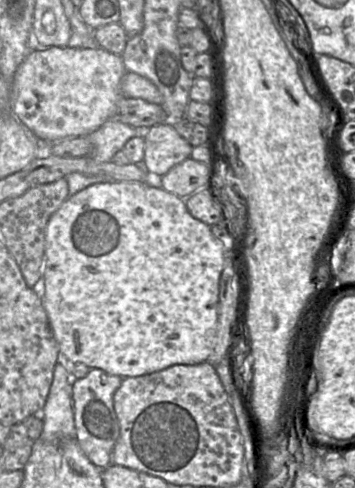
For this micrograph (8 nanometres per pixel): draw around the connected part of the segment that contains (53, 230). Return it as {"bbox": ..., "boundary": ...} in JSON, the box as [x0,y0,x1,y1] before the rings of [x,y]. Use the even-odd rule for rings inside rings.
{"bbox":[39,177,225,378],"boundary":[[[151,177],[151,181],[148,182],[113,181],[107,183],[97,183],[67,198],[60,206],[60,208],[56,212],[54,212],[54,214],[50,217],[46,227],[45,254],[44,254],[43,276],[42,276],[44,283],[43,283],[43,290],[39,292],[39,296],[42,300],[42,304],[47,314],[53,335],[56,339],[60,353],[62,354],[63,358],[65,359],[65,361],[67,361],[69,366],[70,364],[74,364],[74,363],[83,363],[89,368],[98,368],[110,375],[117,375],[121,378],[137,377],[154,372],[159,372],[161,370],[164,370],[168,367],[177,364],[196,365],[208,361],[215,347],[215,342],[216,342],[217,324],[219,317],[219,283],[220,283],[221,273],[224,267],[224,257],[225,257],[225,250],[221,245],[221,243],[213,236],[211,232],[211,226],[194,218],[189,213],[186,205],[183,203],[180,197],[177,197],[176,195],[162,189],[157,184],[157,179],[152,179],[152,177]]]}

